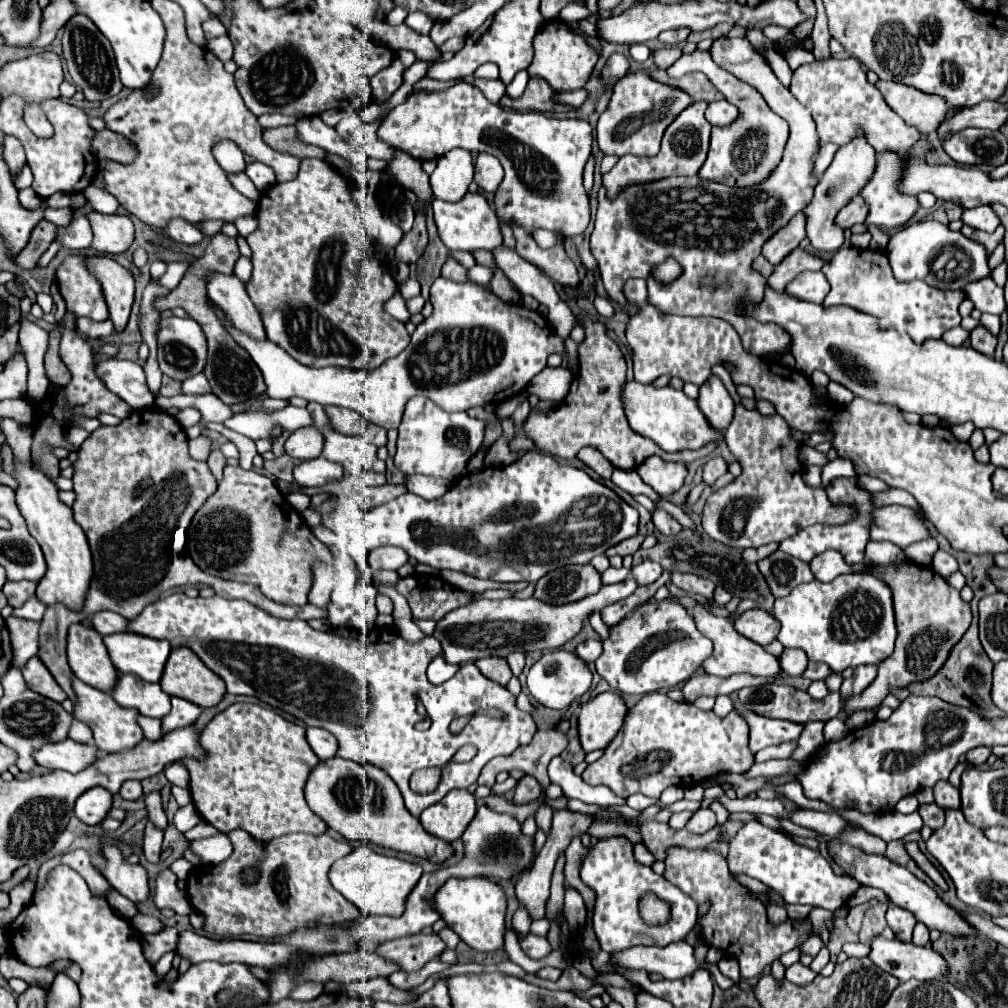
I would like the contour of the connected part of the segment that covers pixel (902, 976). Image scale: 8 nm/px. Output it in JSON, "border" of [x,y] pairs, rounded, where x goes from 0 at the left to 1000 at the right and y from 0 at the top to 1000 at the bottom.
{"border":[[[876,929],[864,931],[862,952],[894,974],[904,970],[926,972],[939,964],[939,954],[926,940],[910,938],[906,935],[880,933]]]}

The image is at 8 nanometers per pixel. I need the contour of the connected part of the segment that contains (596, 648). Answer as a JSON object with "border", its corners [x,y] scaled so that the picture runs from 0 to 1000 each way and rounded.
{"border":[[[582,635],[582,637],[574,639],[570,647],[572,647],[572,651],[576,651],[580,657],[590,657],[590,655],[596,651],[596,647],[598,647],[596,635]]]}

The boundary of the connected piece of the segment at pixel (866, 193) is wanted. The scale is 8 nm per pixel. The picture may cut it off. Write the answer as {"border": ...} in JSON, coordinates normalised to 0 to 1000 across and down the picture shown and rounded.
{"border":[[[888,151],[872,153],[868,173],[862,179],[862,183],[854,188],[858,200],[862,202],[862,212],[860,212],[860,218],[858,218],[860,224],[868,222],[868,224],[872,224],[876,228],[886,228],[886,226],[898,224],[902,220],[902,216],[910,210],[910,206],[912,206],[910,196],[908,194],[894,194],[890,190],[890,183],[892,183],[892,177],[894,177],[894,167],[896,167],[896,161]]]}

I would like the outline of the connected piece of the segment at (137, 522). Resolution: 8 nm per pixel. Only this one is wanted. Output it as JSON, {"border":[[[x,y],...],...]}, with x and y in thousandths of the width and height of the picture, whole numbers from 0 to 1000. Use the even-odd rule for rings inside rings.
{"border":[[[146,405],[132,409],[118,423],[96,425],[80,442],[78,456],[74,458],[72,486],[76,490],[70,506],[74,518],[82,524],[90,552],[92,573],[78,607],[63,599],[47,601],[39,627],[39,655],[53,669],[57,679],[74,694],[70,683],[70,663],[66,659],[66,623],[72,617],[88,615],[94,607],[112,605],[120,611],[134,613],[146,599],[152,599],[160,587],[184,579],[209,581],[221,593],[241,593],[257,603],[263,603],[275,613],[324,613],[322,603],[311,599],[289,601],[275,599],[259,589],[251,579],[233,575],[219,575],[207,571],[193,562],[189,554],[172,542],[176,524],[186,526],[193,508],[215,486],[215,476],[203,458],[195,458],[186,448],[186,433],[178,419],[164,409]]]}

